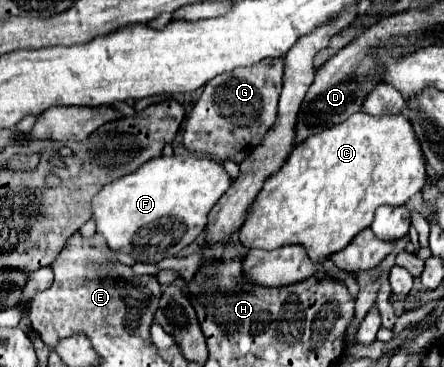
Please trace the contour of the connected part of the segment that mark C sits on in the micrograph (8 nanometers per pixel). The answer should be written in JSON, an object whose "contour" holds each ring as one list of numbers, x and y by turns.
{"contour":[[368,113,350,115,350,119,318,133,294,147,286,165,266,179,262,191,252,203,250,215,240,227,238,239,246,249,276,249,284,245,302,245,314,263,342,251,362,229,370,227,378,205,406,205,426,183,424,155,418,139,404,115,372,117]]}

